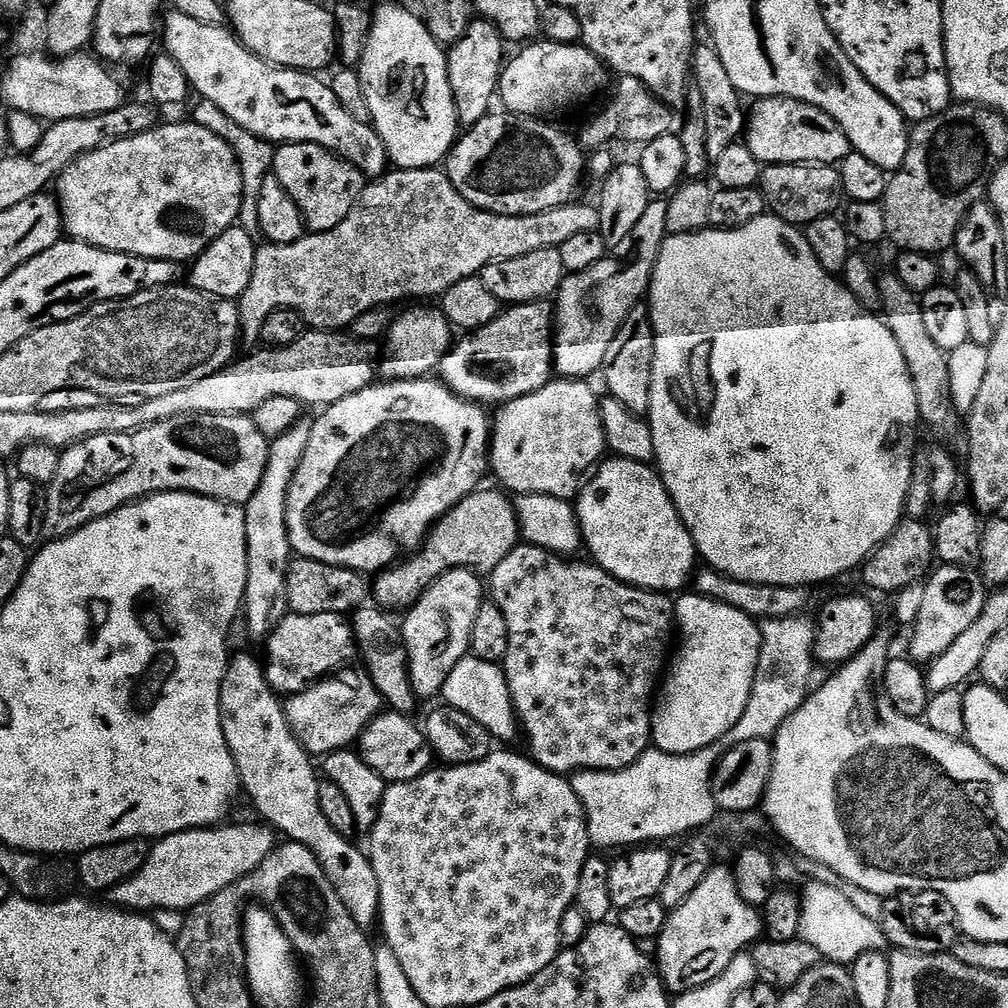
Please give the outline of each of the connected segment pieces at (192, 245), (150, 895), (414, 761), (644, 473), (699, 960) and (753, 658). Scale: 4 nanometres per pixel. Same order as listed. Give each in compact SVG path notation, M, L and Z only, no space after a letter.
M193 122L187 124L164 124L149 130L146 134L131 136L125 140L115 140L98 150L84 152L74 162L70 162L60 173L54 184L54 195L60 206L60 216L64 220L64 232L73 240L81 244L89 244L100 248L103 252L121 252L142 258L158 258L159 260L175 260L177 262L191 262L201 256L210 242L219 238L227 228L233 227L239 218L239 207L242 204L242 174L236 154L231 146L218 134Z
M224 822L219 826L192 828L189 832L179 832L173 836L157 839L151 845L142 870L138 870L138 874L126 878L118 886L111 888L111 903L127 911L141 914L152 914L158 908L169 908L184 914L194 906L206 902L206 898L226 890L232 884L237 884L239 880L244 880L251 872L258 870L258 866L262 866L262 862L266 862L268 855L278 847L278 836L271 827L260 822L232 823Z
M385 710L374 717L366 726L366 730L358 741L360 757L388 784L410 782L424 772L429 771L434 764L434 753L428 745L425 729L412 721L411 715L403 712Z
M608 458L603 461L591 473L590 479L581 487L580 495L575 501L576 516L580 520L580 530L582 533L583 543L586 545L588 552L593 561L605 572L609 572L614 578L618 578L623 584L633 584L636 588L646 588L649 592L663 592L665 594L676 594L681 590L679 588L689 587L690 581L693 579L694 573L698 568L698 553L688 528L682 522L682 518L678 514L678 510L674 506L674 502L670 498L670 494L666 490L664 480L660 477L659 471L652 464L643 464L642 462L634 462L633 460L622 460L619 458Z
M713 866L710 874L694 889L694 894L690 894L682 906L669 911L666 926L658 937L654 963L664 987L669 993L679 994L706 986L706 982L718 978L718 974L730 966L730 958L751 949L761 936L761 913L742 902L731 867Z
M699 594L691 595L681 595L681 600L675 601L674 620L678 625L679 639L681 636L684 641L680 644L680 656L673 655L667 665L664 685L661 688L659 685L652 710L652 744L666 754L683 756L709 748L736 725L738 718L742 718L752 697L762 646L760 624L751 616L717 600Z

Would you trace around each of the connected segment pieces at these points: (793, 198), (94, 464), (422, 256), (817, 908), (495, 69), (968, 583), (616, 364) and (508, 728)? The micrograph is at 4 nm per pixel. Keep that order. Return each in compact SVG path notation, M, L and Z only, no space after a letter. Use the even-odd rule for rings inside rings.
M770 164L761 171L758 187L767 211L797 226L807 226L818 218L833 215L841 207L844 196L840 169L830 164Z
M186 414L166 418L166 422L139 428L137 432L98 434L79 444L71 444L61 451L58 474L54 474L51 484L46 488L48 509L44 535L48 540L58 540L77 532L92 520L108 516L146 496L157 496L159 492L193 492L195 496L208 496L211 500L246 505L250 498L254 498L254 490L258 490L262 474L266 474L269 443L262 430L258 430L252 421L251 415Z
M439 167L401 168L399 170L389 171L387 174L373 179L365 187L364 193L361 194L356 205L352 207L350 214L346 214L346 218L341 224L334 226L334 230L305 234L303 238L293 244L270 244L264 242L257 247L256 257L254 258L254 272L250 274L250 284L246 286L246 290L241 294L238 301L240 310L240 334L243 343L253 343L252 345L255 345L260 338L262 322L266 322L266 318L270 318L270 314L274 314L274 310L278 310L279 308L294 310L304 319L305 325L309 329L344 330L352 325L354 318L358 318L358 314L366 314L371 308L392 306L395 300L408 300L411 296L436 296L436 298L440 298L443 297L446 290L450 290L450 286L454 286L471 276L479 276L480 271L487 264L492 264L496 260L522 258L522 254L531 254L534 250L546 250L547 248L559 249L562 246L562 242L567 242L571 236L582 234L585 230L599 232L599 207L592 205L591 208L588 204L580 203L563 204L557 208L551 208L545 212L530 214L529 216L499 216L493 212L476 208L470 202L466 202L466 198L462 198L462 194L458 194L458 190L450 182L447 171L441 170Z
M812 884L803 893L802 922L799 939L820 952L825 961L850 966L862 954L878 952L885 947L884 929L872 920L843 892L832 884Z
M473 19L472 25L447 49L448 81L454 98L457 121L465 129L473 128L483 116L493 111L500 87L500 73L504 71L506 41L489 20Z
M940 566L927 577L926 598L922 602L922 614L918 614L912 632L911 659L917 662L936 660L982 614L986 599L986 585L979 571L970 568Z
M641 302L626 314L626 322L614 334L614 342L610 342L610 350L606 350L606 358L602 369L607 395L618 398L626 410L647 413L650 406L650 386L654 374L654 346L656 331L652 325L652 310L647 303Z
M471 654L465 656L458 666L454 666L454 670L450 670L442 700L447 707L462 710L462 714L470 714L474 722L482 722L482 726L486 726L488 733L497 741L512 740L518 736L516 708L512 705L504 669L500 664L491 664Z

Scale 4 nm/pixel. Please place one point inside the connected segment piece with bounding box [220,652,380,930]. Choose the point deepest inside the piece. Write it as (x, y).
(277, 772)

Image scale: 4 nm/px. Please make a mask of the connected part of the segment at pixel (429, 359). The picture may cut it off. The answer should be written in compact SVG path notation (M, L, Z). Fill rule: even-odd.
M412 308L401 316L397 315L388 325L387 340L388 349L385 350L384 356L382 352L379 375L388 382L419 380L439 369L440 359L447 354L454 343L454 329L444 317L443 311L436 309L435 312L432 308Z

